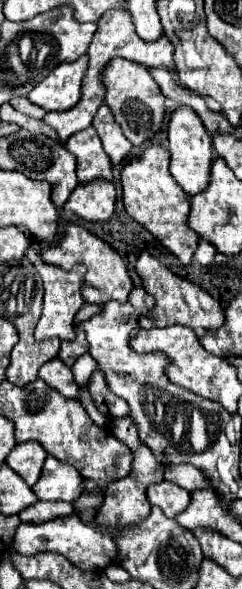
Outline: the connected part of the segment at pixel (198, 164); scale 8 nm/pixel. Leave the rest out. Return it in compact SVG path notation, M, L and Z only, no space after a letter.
M178 107L172 113L172 119L168 123L168 141L170 141L170 173L176 179L176 183L184 189L188 195L196 195L208 187L208 177L210 177L210 165L214 161L214 151L212 151L212 139L204 125L200 125L200 117L196 117L194 109L188 107Z

